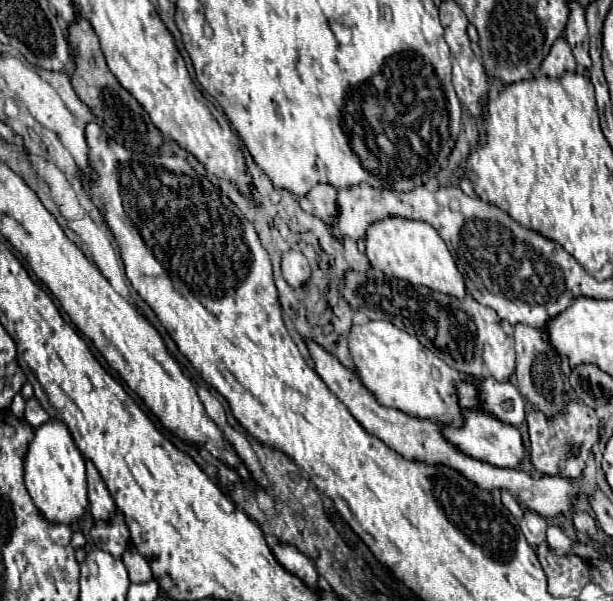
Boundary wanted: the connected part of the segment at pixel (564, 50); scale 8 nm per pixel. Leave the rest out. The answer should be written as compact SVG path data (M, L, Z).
M557 39L551 47L551 53L541 65L541 73L547 77L559 77L565 71L575 71L575 57L565 39Z

